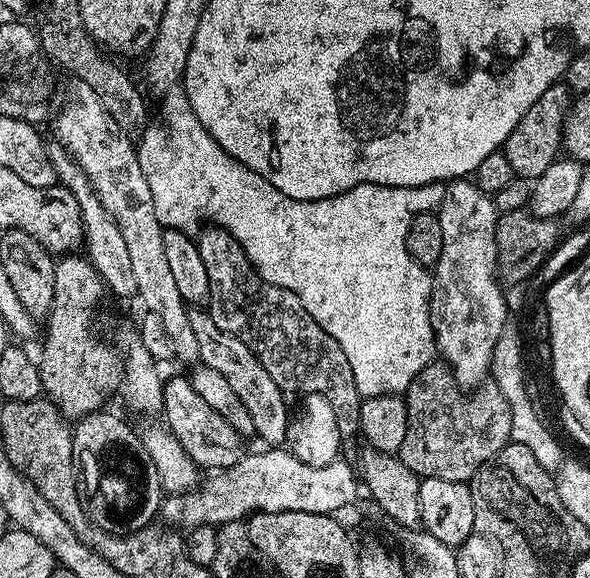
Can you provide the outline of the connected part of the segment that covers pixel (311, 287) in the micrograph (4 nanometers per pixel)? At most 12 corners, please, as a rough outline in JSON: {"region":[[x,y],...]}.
{"region":[[183,84],[136,145],[158,223],[225,229],[361,398],[437,356],[406,235],[445,186],[290,199]]}

